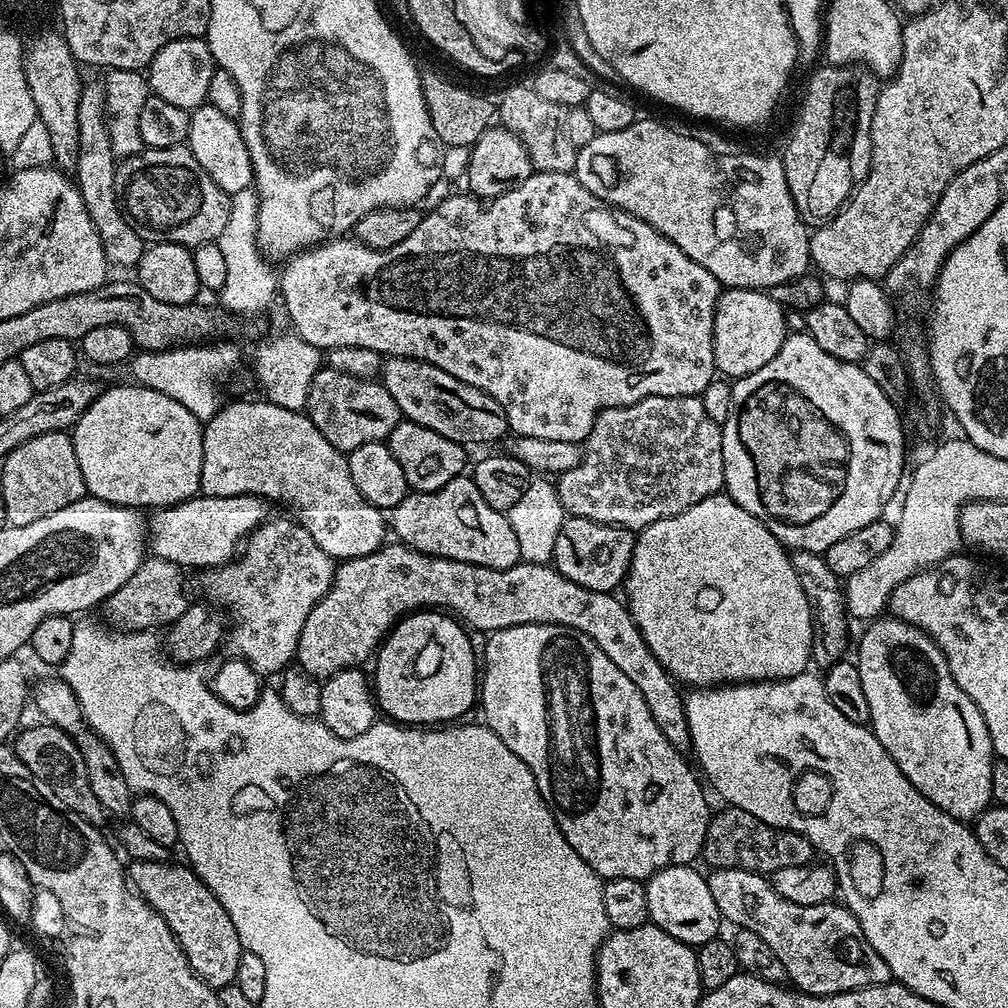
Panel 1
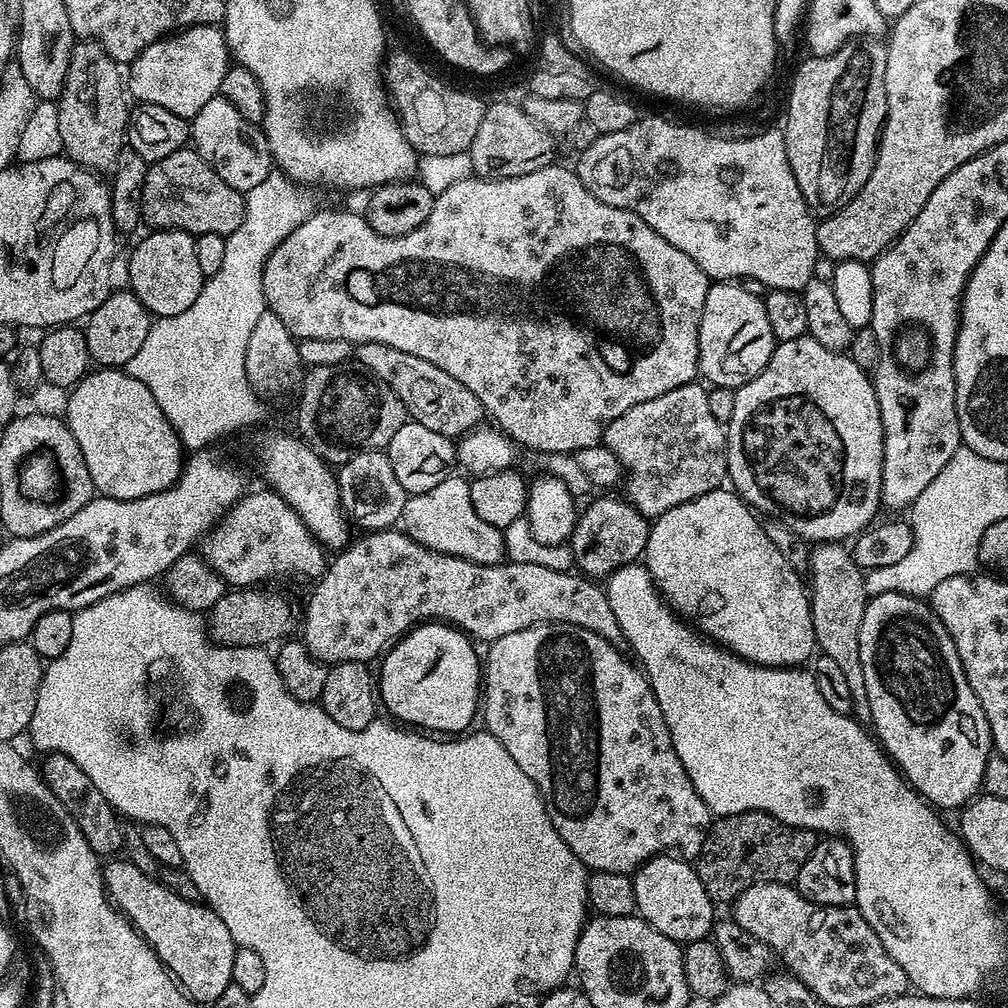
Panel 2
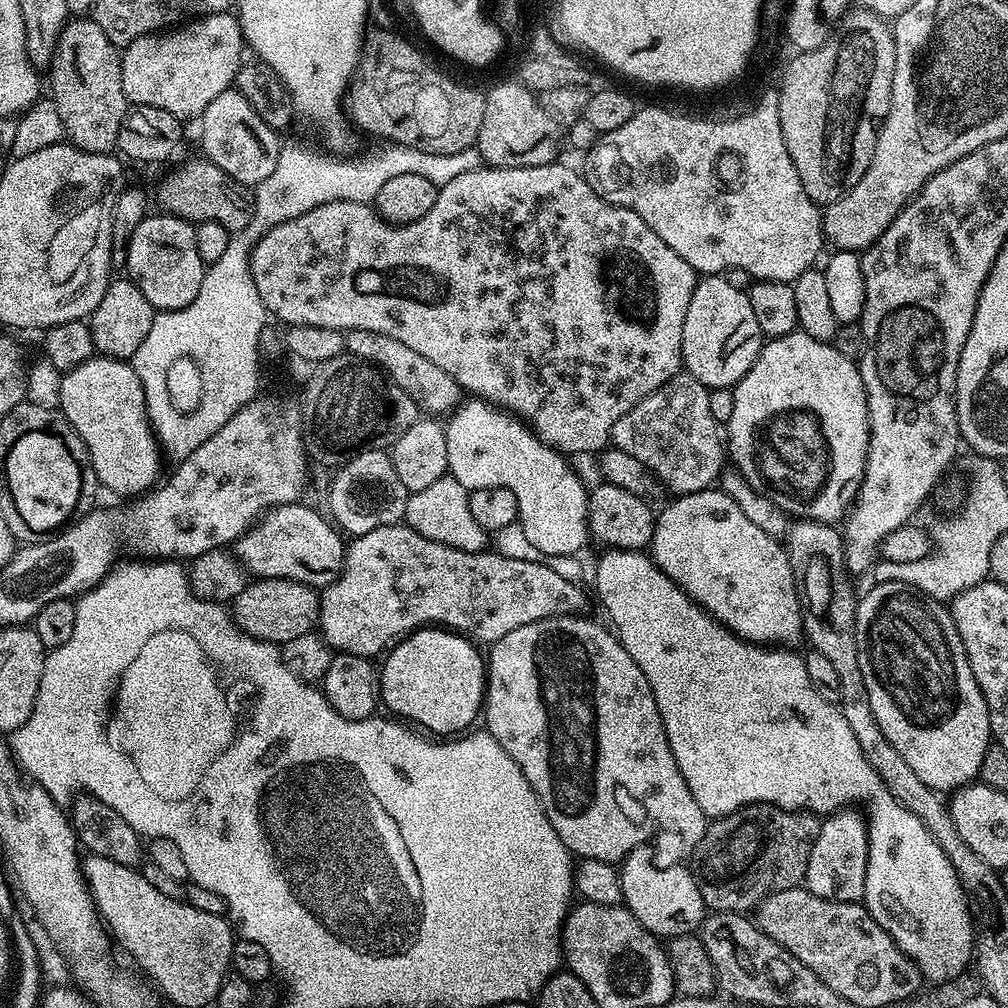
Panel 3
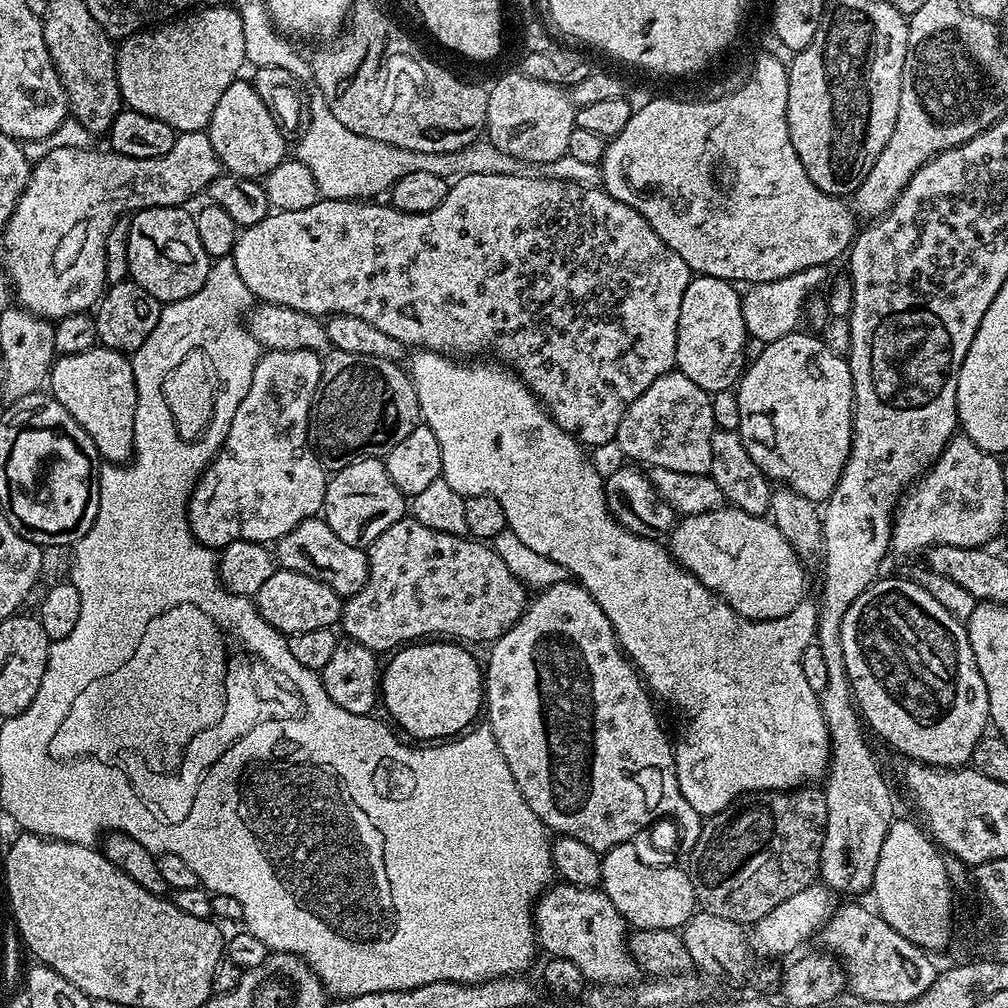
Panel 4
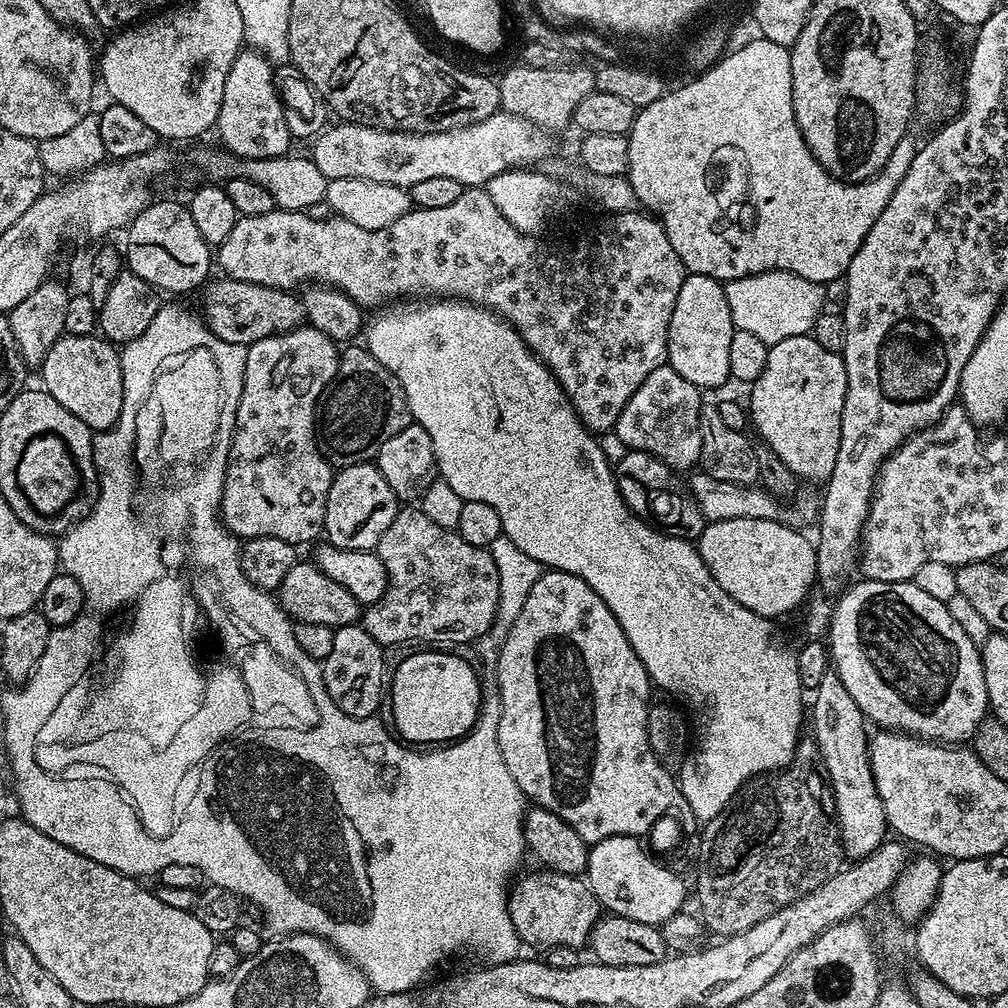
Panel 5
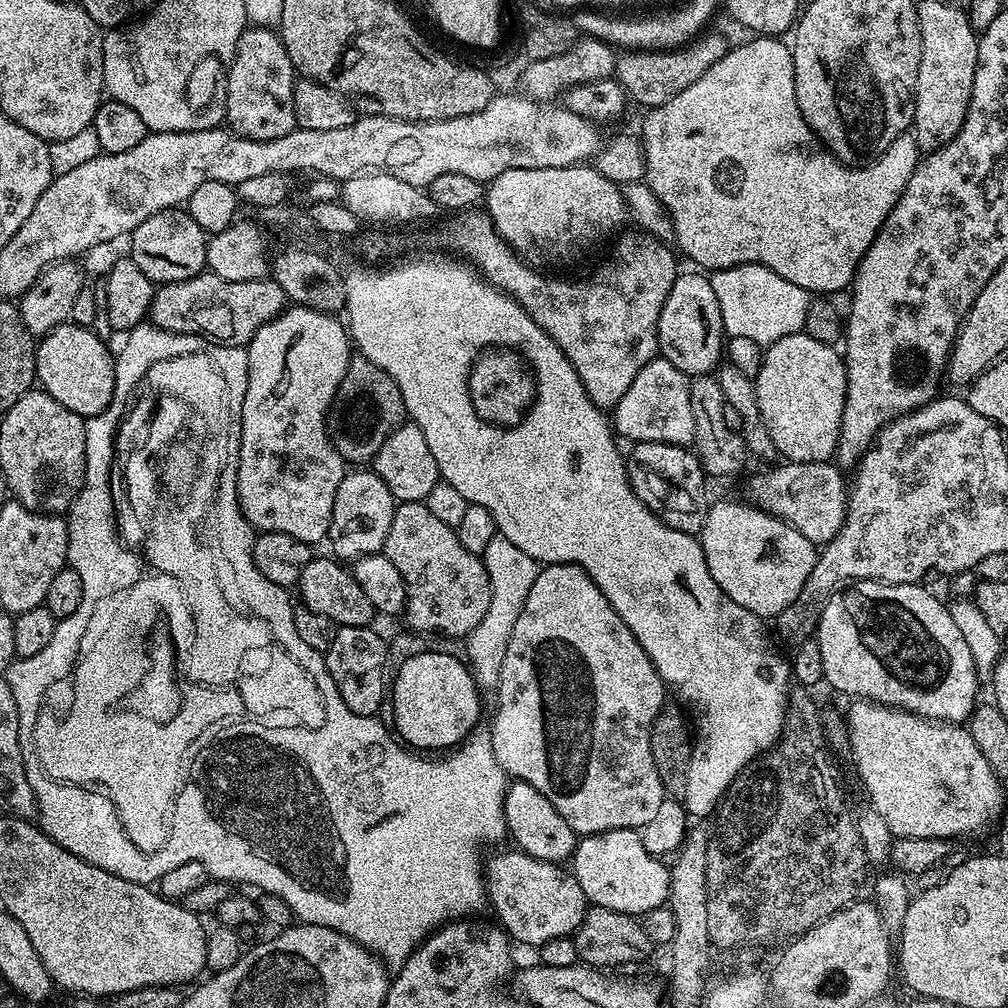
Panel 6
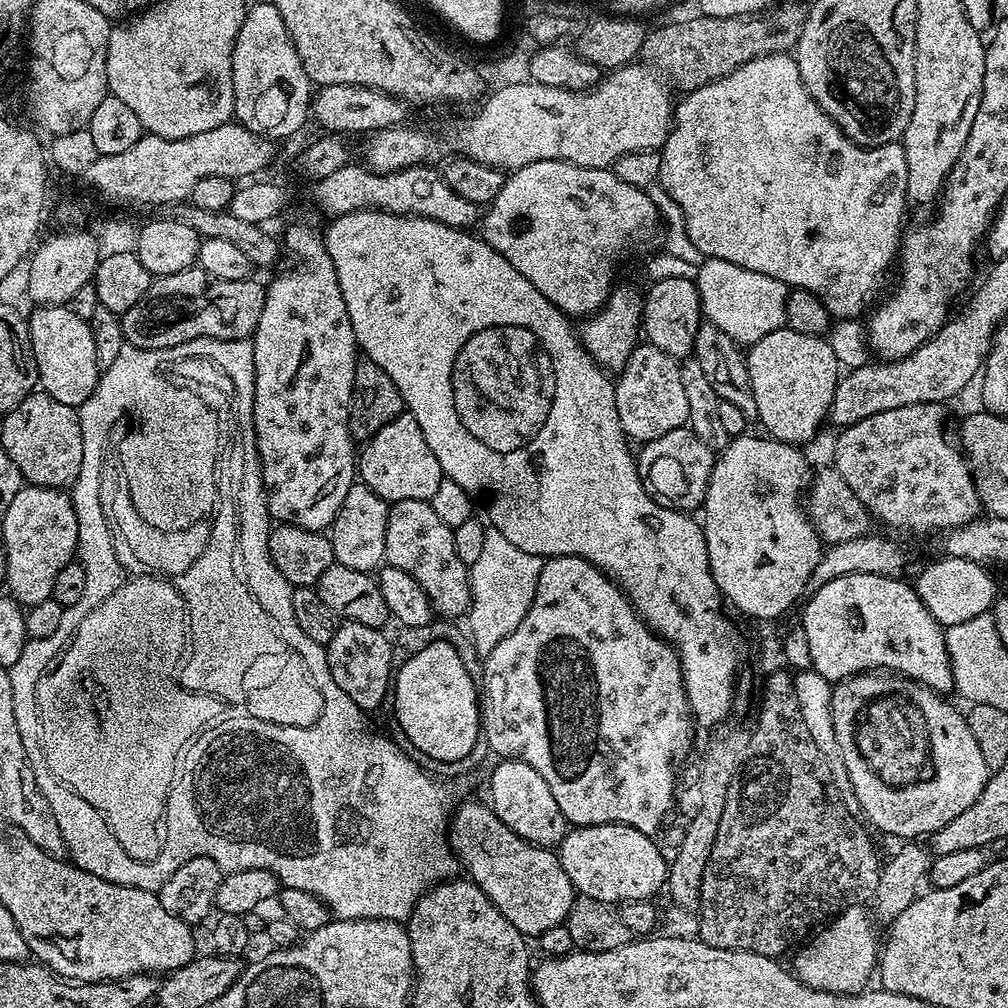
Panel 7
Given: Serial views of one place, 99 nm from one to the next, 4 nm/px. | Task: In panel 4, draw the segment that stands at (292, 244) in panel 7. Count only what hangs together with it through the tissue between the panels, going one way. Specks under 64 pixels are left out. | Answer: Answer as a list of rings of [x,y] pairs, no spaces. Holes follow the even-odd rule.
[[[310,350],[265,351],[254,366],[250,390],[242,398],[242,406],[234,410],[234,422],[224,439],[224,446],[209,462],[188,499],[188,525],[192,537],[213,550],[222,550],[230,542],[249,540],[271,545],[303,520],[315,517],[324,507],[324,495],[330,479],[321,466],[308,439],[308,421],[312,415],[312,400],[322,374],[322,356]]]

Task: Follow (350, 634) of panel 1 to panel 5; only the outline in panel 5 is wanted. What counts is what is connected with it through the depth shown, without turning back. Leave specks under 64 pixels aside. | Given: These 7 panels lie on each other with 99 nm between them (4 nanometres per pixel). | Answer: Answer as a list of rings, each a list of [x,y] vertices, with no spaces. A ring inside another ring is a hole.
[[[404,506],[397,511],[394,522],[390,522],[390,526],[386,526],[386,534],[382,534],[382,538],[376,543],[374,551],[380,557],[382,566],[386,566],[388,571],[388,589],[379,604],[370,604],[363,609],[362,626],[366,630],[366,634],[370,634],[370,638],[377,640],[380,645],[408,644],[411,640],[425,640],[428,643],[425,645],[428,646],[435,645],[432,644],[435,640],[440,643],[437,644],[440,646],[456,646],[452,644],[468,643],[471,645],[490,631],[498,610],[498,566],[494,566],[494,558],[489,549],[470,546],[470,542],[461,538],[459,532],[438,526],[438,522],[430,522],[430,518],[426,518],[426,514],[419,506]]]

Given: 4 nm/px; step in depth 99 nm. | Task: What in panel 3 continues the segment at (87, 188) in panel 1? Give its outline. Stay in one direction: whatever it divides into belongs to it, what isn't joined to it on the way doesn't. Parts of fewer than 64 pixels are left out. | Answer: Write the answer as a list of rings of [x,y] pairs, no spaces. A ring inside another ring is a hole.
[[[83,18],[69,19],[62,30],[60,41],[56,47],[56,56],[52,59],[51,99],[55,101],[58,117],[64,127],[64,135],[75,146],[84,152],[112,154],[120,143],[120,127],[130,107],[130,102],[122,86],[122,66],[120,65],[121,49],[102,34],[102,26]]]

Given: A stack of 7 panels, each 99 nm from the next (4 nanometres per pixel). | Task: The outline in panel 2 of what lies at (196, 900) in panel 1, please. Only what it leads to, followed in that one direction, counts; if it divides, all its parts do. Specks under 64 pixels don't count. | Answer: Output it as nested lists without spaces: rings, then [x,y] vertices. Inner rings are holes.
[[[120,858],[109,859],[102,868],[104,889],[109,900],[136,927],[140,937],[152,947],[188,997],[197,1005],[212,1005],[218,994],[222,994],[222,990],[232,983],[234,954],[238,945],[234,938],[230,938],[226,922],[222,922],[222,918],[218,918],[218,914],[207,904],[195,899],[187,900],[155,875],[147,876],[136,865],[139,863],[128,858],[116,859]]]

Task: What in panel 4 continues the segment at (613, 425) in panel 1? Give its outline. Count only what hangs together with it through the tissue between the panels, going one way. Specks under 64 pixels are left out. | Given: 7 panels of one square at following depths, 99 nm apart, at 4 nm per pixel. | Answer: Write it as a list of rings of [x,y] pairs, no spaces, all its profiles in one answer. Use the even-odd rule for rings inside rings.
[[[673,370],[662,374],[629,406],[616,431],[614,444],[632,459],[629,461],[703,476],[710,473],[710,442],[715,431],[711,395],[702,386],[694,386],[686,374]]]

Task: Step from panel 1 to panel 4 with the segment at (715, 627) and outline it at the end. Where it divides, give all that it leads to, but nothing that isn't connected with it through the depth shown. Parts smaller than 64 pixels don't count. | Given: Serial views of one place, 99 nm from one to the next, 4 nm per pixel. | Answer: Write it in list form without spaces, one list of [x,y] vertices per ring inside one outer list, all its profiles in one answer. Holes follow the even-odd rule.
[[[721,506],[712,509],[710,512],[703,512],[697,516],[685,516],[677,523],[676,527],[670,533],[670,551],[674,559],[683,567],[687,568],[692,575],[698,578],[698,582],[702,582],[702,586],[709,588],[711,592],[724,599],[733,610],[740,616],[746,617],[748,620],[783,620],[786,614],[790,614],[794,610],[794,606],[798,606],[800,601],[805,599],[804,592],[804,568],[800,556],[790,546],[790,542],[786,542],[786,538],[782,538],[782,530],[778,530],[778,526],[772,523],[771,519],[755,516],[754,514],[746,514],[742,510],[731,506]]]

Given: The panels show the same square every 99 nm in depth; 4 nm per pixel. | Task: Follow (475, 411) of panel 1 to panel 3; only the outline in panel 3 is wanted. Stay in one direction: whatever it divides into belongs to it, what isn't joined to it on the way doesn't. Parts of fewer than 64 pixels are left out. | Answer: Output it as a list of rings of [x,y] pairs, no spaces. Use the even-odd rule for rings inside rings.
[[[350,330],[344,333],[344,347],[351,355],[368,364],[374,364],[383,370],[388,379],[392,380],[415,402],[421,413],[432,418],[440,418],[445,414],[451,414],[462,403],[462,389],[442,366],[434,366],[430,358],[422,358],[410,346],[398,342],[398,338],[390,338],[390,334],[378,334],[374,330]]]

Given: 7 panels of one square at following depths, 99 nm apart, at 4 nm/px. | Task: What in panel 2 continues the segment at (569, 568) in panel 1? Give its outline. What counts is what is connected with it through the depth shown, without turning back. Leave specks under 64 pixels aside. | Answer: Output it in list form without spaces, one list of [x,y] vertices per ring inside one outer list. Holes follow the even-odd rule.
[[[600,494],[585,508],[583,505],[570,537],[573,565],[589,578],[607,578],[622,566],[637,563],[648,541],[649,517],[642,515],[627,499],[615,500],[608,495],[612,494]]]

